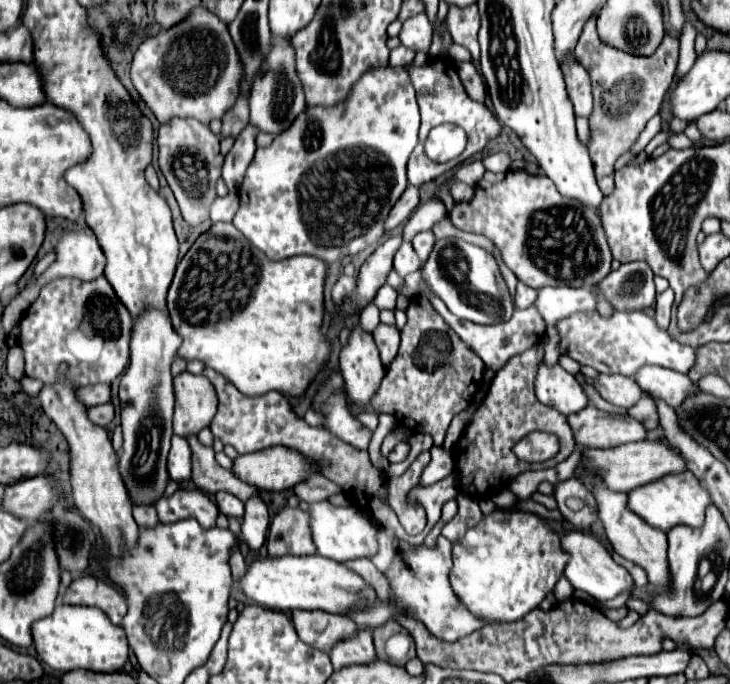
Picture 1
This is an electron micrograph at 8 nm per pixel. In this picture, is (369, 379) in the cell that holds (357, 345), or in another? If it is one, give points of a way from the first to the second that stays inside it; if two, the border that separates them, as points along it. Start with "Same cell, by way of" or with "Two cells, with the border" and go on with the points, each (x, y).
Same cell, by way of (373, 375)

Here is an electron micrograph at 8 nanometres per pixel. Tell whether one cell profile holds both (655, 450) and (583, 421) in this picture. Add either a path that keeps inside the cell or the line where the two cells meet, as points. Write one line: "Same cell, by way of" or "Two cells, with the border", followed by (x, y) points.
Two cells, with the border (584, 448), (615, 448), (620, 447), (622, 444), (629, 444), (632, 442), (647, 440)

